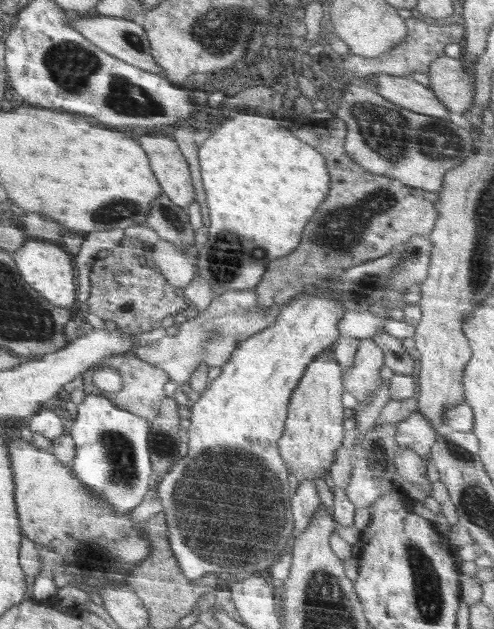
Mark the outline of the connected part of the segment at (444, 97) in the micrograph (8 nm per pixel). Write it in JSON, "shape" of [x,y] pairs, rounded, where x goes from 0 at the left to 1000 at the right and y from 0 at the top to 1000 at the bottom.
{"shape":[[[893,89],[870,102],[870,114],[862,118],[868,126],[864,140],[877,143],[881,153],[909,172],[917,181],[937,183],[957,169],[960,149],[964,146],[962,103],[943,102],[933,92]]]}

